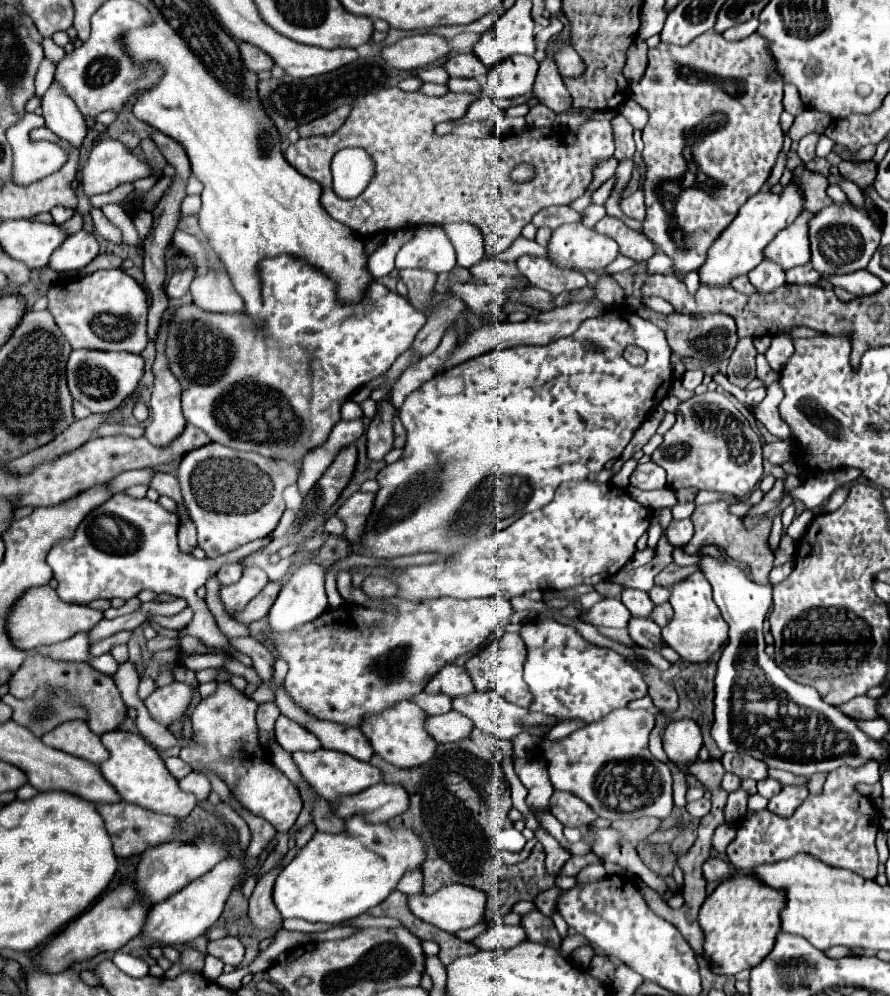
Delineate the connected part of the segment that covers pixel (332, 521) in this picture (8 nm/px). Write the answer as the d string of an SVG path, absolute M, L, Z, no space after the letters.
M333 514L333 516L329 516L329 520L325 522L325 528L323 528L327 534L335 534L335 536L343 536L343 532L345 532L345 524L343 524L343 520L339 520L339 516L337 514Z

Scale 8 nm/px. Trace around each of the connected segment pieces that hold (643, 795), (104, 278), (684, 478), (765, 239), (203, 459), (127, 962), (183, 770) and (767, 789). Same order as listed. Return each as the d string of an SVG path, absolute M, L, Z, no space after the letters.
M615 710L595 724L573 732L559 742L539 742L539 752L547 760L553 788L575 792L601 818L633 820L641 816L667 818L673 808L671 770L655 760L647 748L655 716L647 710Z
M97 270L79 280L57 282L47 292L49 312L73 350L125 350L141 354L147 346L147 292L123 270Z
M707 392L681 402L677 422L663 436L663 444L653 452L651 460L665 468L667 486L671 488L695 486L699 490L745 496L763 476L761 438L751 430L749 420L721 392Z
M793 182L783 188L781 196L777 196L773 192L759 192L755 196L751 196L741 206L735 220L719 236L719 240L715 240L715 244L709 248L707 262L699 270L701 284L707 284L711 288L713 286L727 286L733 278L743 276L749 270L753 270L763 260L763 250L767 248L767 244L775 238L775 234L779 230L787 228L797 218L797 214L801 210L803 210L803 202L801 202L799 190Z
M215 442L187 452L177 468L177 480L181 486L181 494L189 510L189 516L197 526L199 548L203 548L209 558L217 558L247 542L269 536L279 524L279 518L285 510L281 492L287 486L297 482L299 470L301 470L301 462L291 464L289 460L271 460L267 456L259 456L257 452L239 452Z
M117 951L112 957L112 962L120 969L131 975L139 978L149 973L149 966L139 957Z
M177 756L167 758L167 760L165 760L165 764L167 764L169 772L171 772L177 780L181 780L183 776L187 776L187 774L191 772L191 766L187 766L187 764L185 764L181 758L177 758Z
M765 778L765 780L757 782L757 788L759 788L759 794L763 798L773 798L781 790L781 784L777 780L773 780L773 778Z

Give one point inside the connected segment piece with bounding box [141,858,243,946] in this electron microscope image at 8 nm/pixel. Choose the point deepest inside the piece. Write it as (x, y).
(189, 914)

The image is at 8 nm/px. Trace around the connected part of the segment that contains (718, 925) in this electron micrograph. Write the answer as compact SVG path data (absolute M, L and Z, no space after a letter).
M737 876L723 880L703 902L699 910L699 926L703 930L705 960L719 966L721 976L731 976L747 968L755 968L771 952L779 932L779 912L783 910L783 894L761 884L753 876Z

